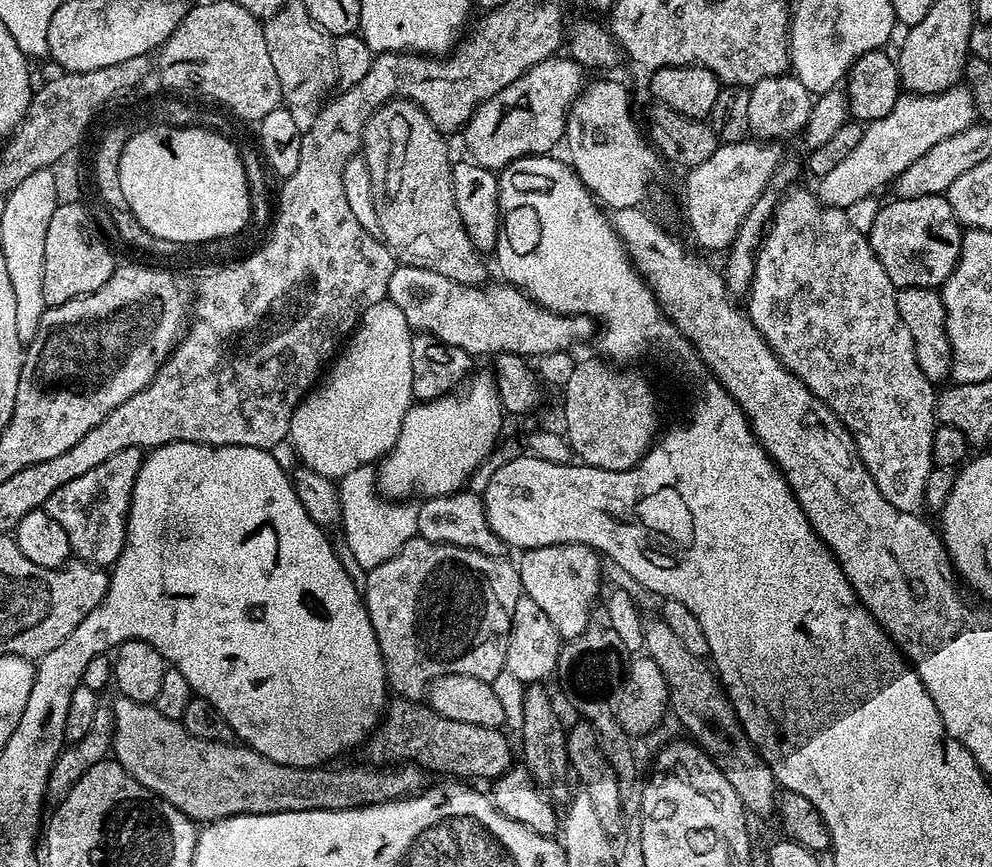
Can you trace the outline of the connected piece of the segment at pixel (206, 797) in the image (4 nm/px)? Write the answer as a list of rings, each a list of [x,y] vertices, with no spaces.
[[[121,695],[115,699],[110,705],[113,727],[111,751],[114,758],[135,780],[142,782],[142,786],[170,802],[179,812],[185,812],[193,822],[225,820],[228,816],[257,816],[267,812],[304,812],[307,808],[362,808],[407,797],[421,787],[421,773],[412,766],[380,770],[384,772],[375,772],[372,768],[344,768],[341,772],[327,772],[324,766],[309,770],[276,764],[247,746],[215,744],[194,738],[181,721],[166,718],[166,714],[152,704],[134,702]]]

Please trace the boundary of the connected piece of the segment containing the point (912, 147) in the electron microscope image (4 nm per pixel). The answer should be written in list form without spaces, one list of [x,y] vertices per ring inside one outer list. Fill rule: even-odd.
[[[957,86],[936,96],[902,94],[894,110],[885,119],[871,121],[854,150],[842,158],[829,174],[819,177],[817,199],[821,205],[846,209],[859,198],[871,196],[882,184],[895,181],[902,170],[917,161],[931,146],[960,133],[971,125],[976,116],[975,101],[967,87]]]

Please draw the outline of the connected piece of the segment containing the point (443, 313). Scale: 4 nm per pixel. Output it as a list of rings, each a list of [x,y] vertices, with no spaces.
[[[397,266],[394,274],[388,283],[387,299],[398,306],[398,310],[402,310],[402,314],[406,314],[406,322],[413,330],[419,330],[421,333],[429,336],[436,336],[444,344],[448,344],[452,349],[464,352],[492,352],[491,354],[499,354],[502,352],[514,352],[518,356],[525,358],[539,358],[548,355],[551,352],[568,352],[572,347],[571,344],[576,344],[579,340],[584,340],[592,332],[593,321],[584,314],[557,314],[549,312],[548,309],[540,306],[532,296],[525,294],[521,289],[507,283],[499,282],[500,284],[489,283],[487,286],[477,286],[474,284],[459,284],[450,278],[446,278],[442,274],[434,274],[434,270],[422,270],[421,268],[409,268],[407,266]]]

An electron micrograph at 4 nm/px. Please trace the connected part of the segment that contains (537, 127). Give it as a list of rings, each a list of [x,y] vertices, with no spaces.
[[[571,58],[560,59],[543,60],[538,66],[524,72],[522,78],[510,82],[510,86],[506,86],[498,94],[483,100],[472,109],[467,123],[462,128],[464,144],[472,155],[469,156],[471,163],[481,164],[483,168],[499,170],[515,165],[523,156],[551,153],[553,151],[551,148],[564,140],[564,121],[568,119],[568,109],[582,90],[582,83],[580,84],[582,68]]]

